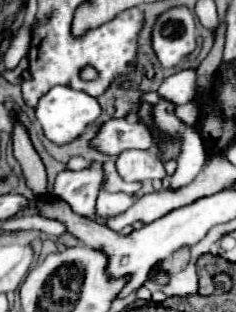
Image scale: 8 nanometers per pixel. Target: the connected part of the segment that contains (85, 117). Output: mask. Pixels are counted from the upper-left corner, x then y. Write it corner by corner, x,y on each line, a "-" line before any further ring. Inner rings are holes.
63,85
49,89
39,99
39,103
35,107
35,117
41,123
45,137
51,139
53,143
59,143
59,145
69,143
75,137
79,137
85,131
85,127
99,117
99,113
101,113
101,107
99,107
95,97
85,95
83,91
73,91
71,87
63,87

